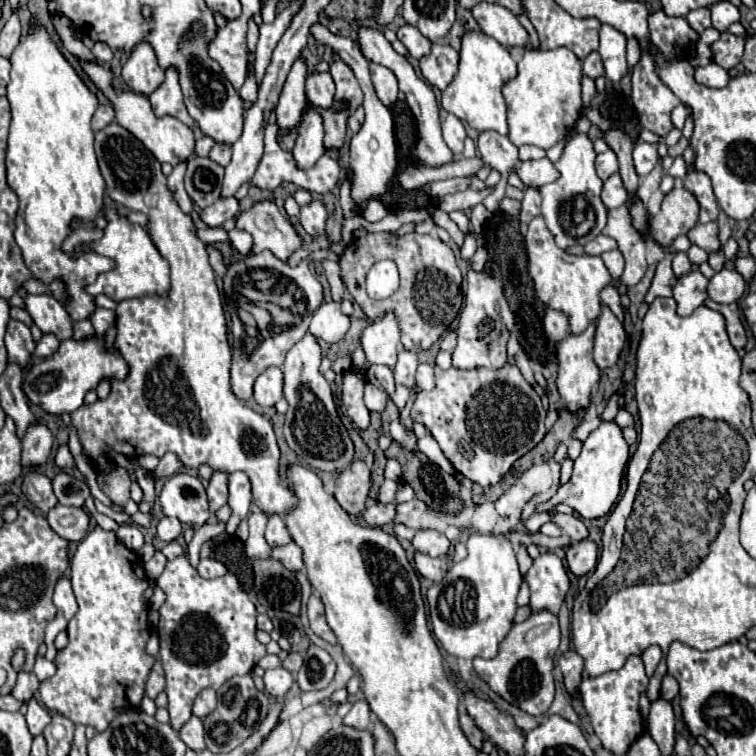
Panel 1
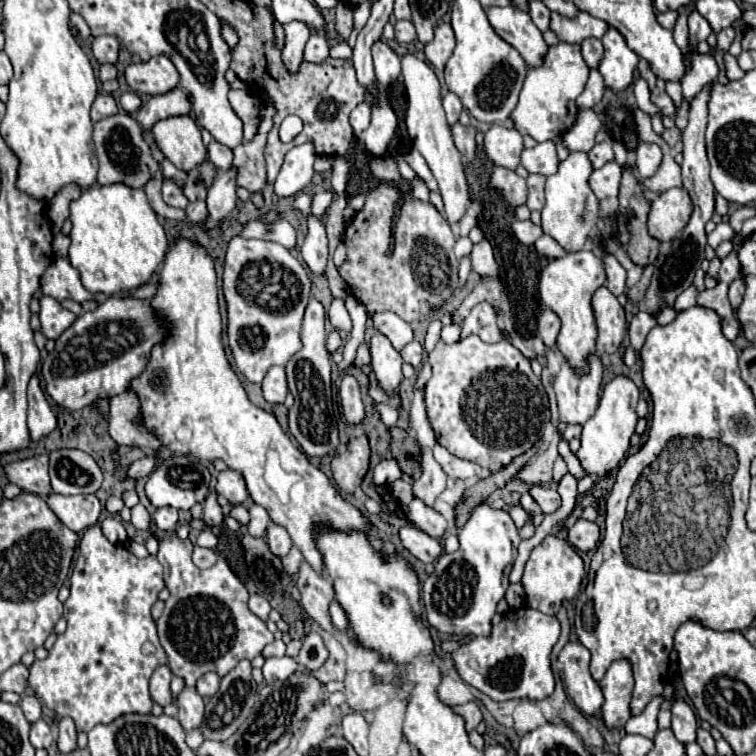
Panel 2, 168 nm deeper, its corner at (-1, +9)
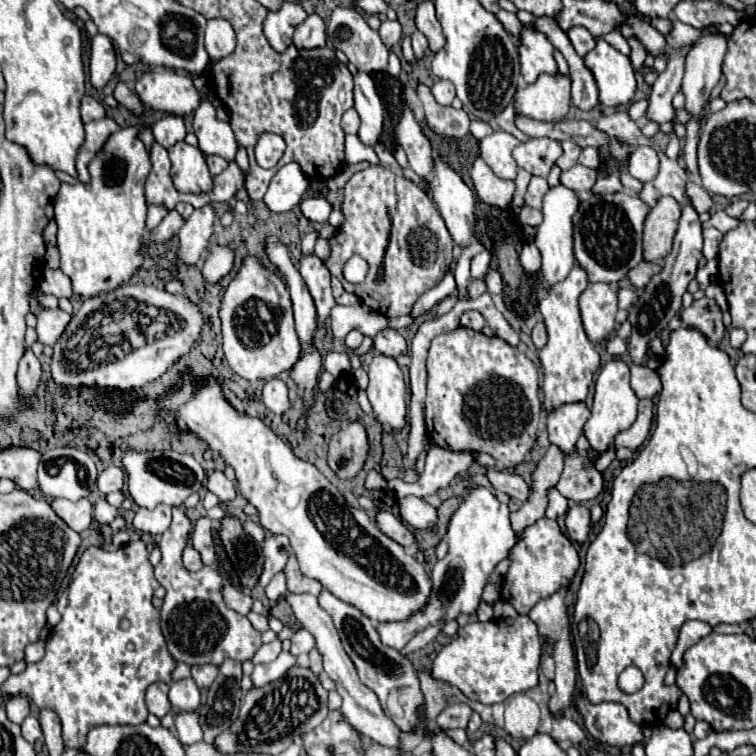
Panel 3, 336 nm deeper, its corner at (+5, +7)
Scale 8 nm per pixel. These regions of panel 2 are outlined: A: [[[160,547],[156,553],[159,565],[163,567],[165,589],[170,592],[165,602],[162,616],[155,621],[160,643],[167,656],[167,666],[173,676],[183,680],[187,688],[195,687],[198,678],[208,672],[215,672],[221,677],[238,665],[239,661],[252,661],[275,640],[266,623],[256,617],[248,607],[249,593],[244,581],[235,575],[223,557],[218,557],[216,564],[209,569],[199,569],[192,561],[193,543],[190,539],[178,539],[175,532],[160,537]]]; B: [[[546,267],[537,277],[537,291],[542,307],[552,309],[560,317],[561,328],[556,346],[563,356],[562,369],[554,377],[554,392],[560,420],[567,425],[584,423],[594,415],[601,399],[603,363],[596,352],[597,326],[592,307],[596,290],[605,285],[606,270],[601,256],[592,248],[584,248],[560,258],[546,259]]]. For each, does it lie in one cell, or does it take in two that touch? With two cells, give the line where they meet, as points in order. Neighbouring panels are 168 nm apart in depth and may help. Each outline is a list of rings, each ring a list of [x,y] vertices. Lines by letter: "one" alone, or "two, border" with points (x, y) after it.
A: one
B: two, border (596, 353), (592, 352), (586, 358), (588, 366), (581, 373), (563, 358)

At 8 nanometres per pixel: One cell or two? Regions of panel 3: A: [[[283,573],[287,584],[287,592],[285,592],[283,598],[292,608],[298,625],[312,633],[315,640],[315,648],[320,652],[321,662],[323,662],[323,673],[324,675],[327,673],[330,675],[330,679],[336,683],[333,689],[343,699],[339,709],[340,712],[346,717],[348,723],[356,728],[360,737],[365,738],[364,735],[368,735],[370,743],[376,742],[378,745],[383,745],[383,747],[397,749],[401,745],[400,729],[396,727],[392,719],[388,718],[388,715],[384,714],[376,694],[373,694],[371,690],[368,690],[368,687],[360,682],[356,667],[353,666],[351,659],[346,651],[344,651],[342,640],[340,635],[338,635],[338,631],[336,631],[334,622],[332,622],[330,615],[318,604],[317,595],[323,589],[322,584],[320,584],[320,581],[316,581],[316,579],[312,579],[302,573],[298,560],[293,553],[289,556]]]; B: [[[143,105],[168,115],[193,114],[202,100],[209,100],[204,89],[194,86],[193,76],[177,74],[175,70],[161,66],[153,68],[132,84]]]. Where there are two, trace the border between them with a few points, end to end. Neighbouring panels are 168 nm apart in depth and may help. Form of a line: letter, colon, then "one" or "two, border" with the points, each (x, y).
A: two, border (287, 591), (310, 591), (316, 595)
B: one

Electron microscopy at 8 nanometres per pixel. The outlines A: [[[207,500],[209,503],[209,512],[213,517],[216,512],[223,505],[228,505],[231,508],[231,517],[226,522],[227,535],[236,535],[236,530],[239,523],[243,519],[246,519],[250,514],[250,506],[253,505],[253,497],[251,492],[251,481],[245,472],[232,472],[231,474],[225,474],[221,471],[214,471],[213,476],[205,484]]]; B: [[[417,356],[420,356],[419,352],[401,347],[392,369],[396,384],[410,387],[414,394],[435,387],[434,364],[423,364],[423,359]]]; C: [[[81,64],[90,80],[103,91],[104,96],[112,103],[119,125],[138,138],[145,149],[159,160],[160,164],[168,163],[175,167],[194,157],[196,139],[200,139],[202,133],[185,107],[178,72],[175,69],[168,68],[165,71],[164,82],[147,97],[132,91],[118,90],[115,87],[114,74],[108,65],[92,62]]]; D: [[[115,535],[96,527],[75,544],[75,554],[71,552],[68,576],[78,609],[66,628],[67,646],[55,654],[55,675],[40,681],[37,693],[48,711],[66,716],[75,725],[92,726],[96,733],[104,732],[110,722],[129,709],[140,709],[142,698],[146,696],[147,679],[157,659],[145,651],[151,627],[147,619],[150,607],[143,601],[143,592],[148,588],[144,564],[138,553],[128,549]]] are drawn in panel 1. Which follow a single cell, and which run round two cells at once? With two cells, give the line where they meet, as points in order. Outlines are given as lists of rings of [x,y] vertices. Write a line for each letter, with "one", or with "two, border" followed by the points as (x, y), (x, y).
A: two, border (228, 475), (226, 482), (227, 503)
B: two, border (419, 359), (414, 371), (414, 382), (419, 390)
C: two, border (148, 97), (150, 108), (158, 117), (173, 115), (188, 125), (193, 130), (196, 138)
D: one

